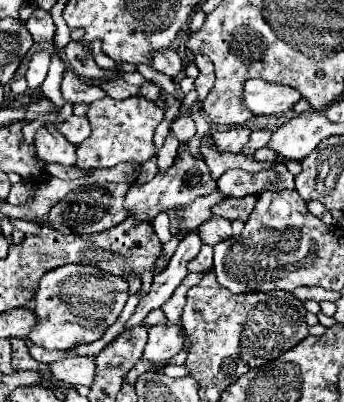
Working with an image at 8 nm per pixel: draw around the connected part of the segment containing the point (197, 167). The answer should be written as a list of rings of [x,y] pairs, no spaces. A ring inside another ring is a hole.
[[[181,144],[181,158],[175,160],[175,164],[169,168],[169,172],[165,174],[157,174],[151,182],[147,184],[133,184],[125,196],[125,210],[131,218],[135,218],[137,222],[153,222],[155,216],[163,210],[169,210],[173,206],[187,206],[189,202],[193,202],[199,196],[217,192],[217,182],[211,178],[205,160],[193,160],[193,156],[187,154],[187,144]]]

